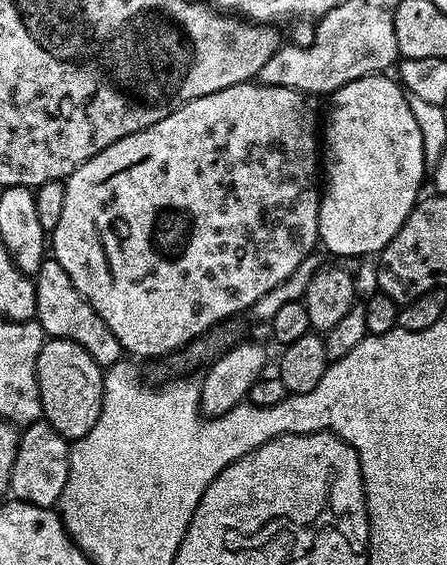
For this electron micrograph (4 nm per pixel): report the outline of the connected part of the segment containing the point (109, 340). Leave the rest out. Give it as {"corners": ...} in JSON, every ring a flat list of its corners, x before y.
{"corners":[[46,259,32,279,36,290,36,319,47,337,55,340,71,340,84,346,84,350,88,350,88,354,92,354,94,361,103,370,123,359,124,353,116,334,112,334,112,330,108,330,104,318,100,318,100,314,96,314,96,310,92,310,92,306,82,297,80,290,76,290,76,286,72,286,72,278,68,278,68,273,65,272,64,266,60,266,58,260]]}

